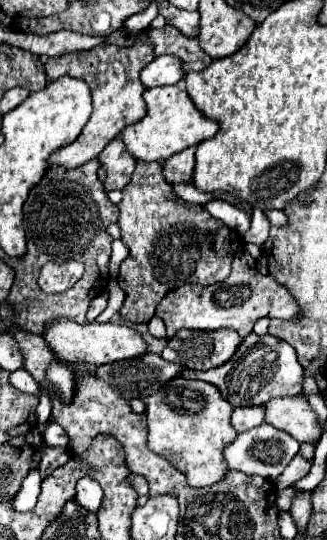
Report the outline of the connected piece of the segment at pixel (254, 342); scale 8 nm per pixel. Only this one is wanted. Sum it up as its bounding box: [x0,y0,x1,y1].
[180,332,304,406]

